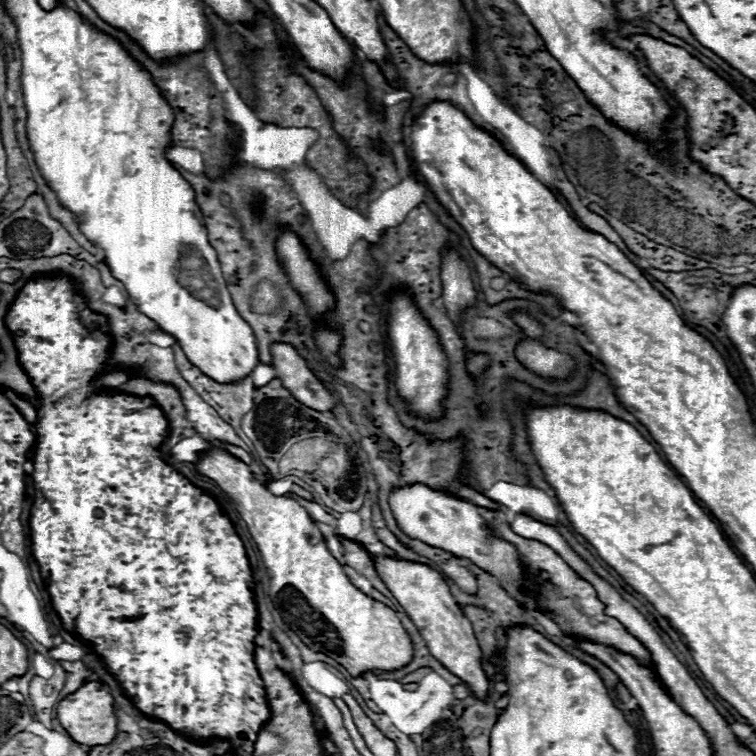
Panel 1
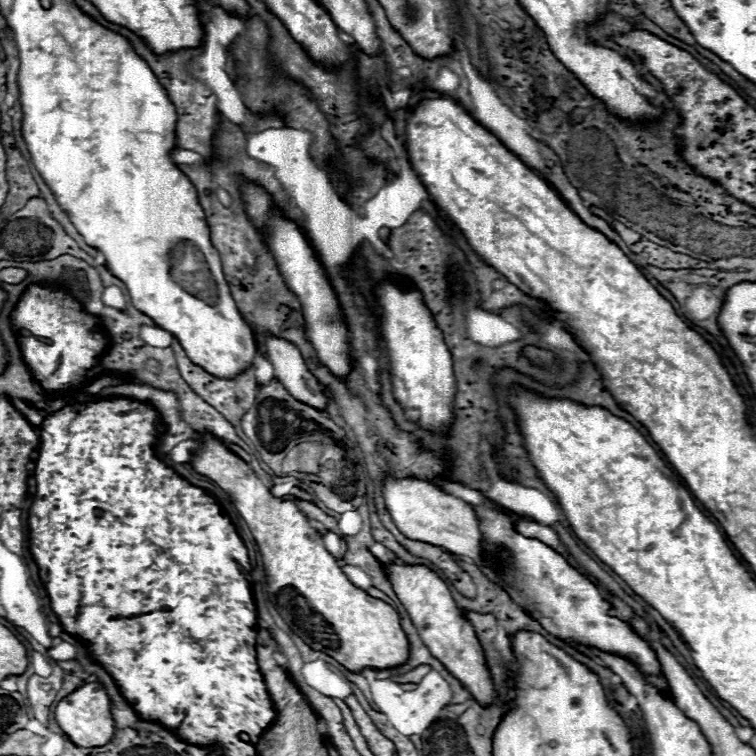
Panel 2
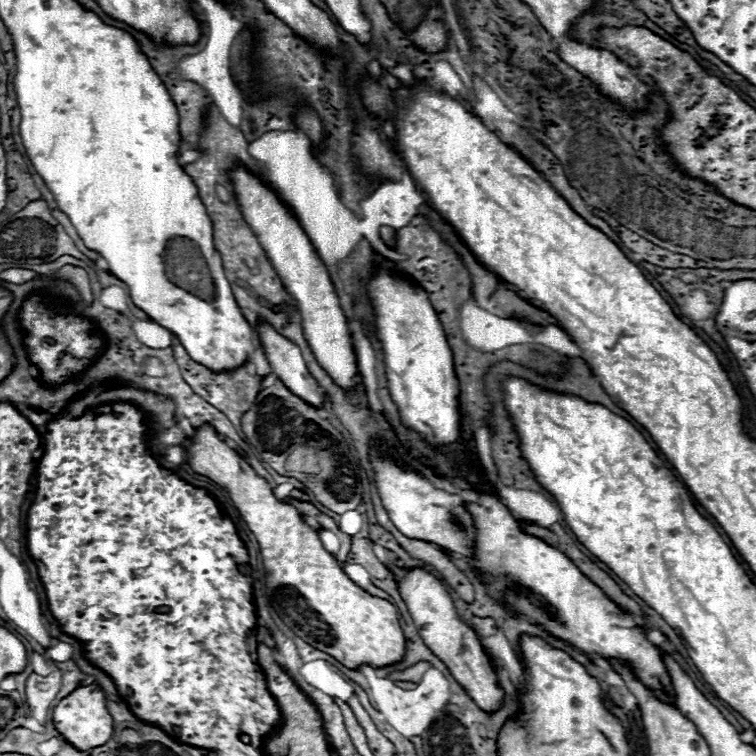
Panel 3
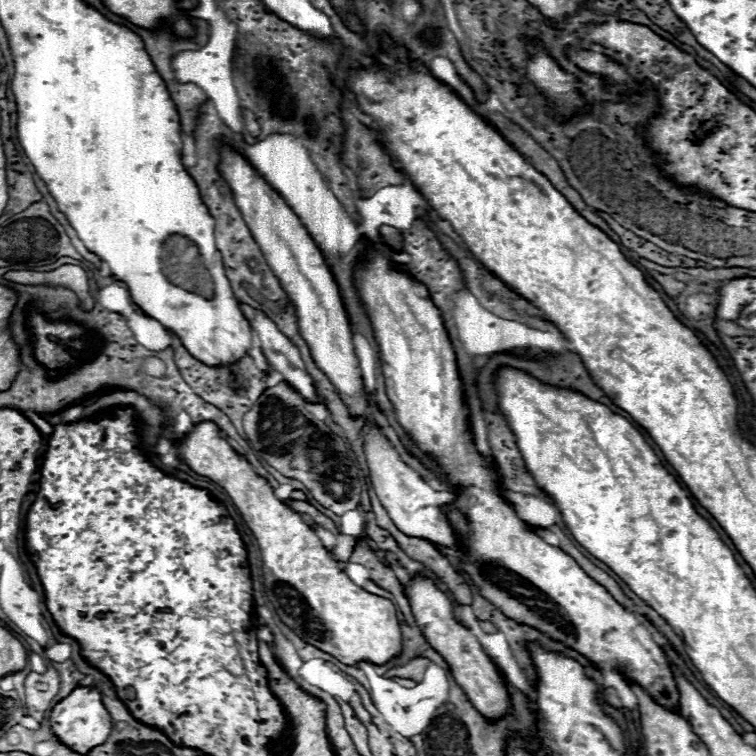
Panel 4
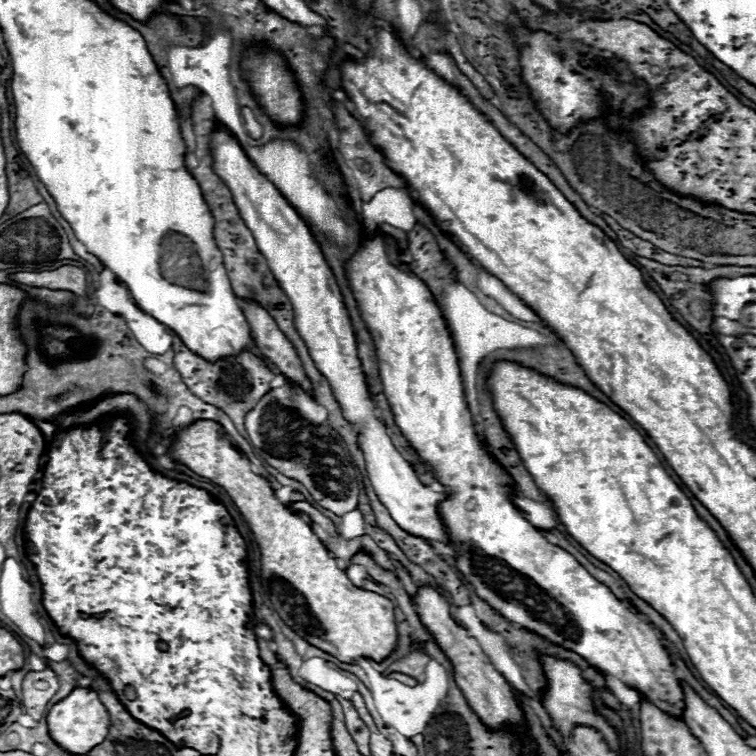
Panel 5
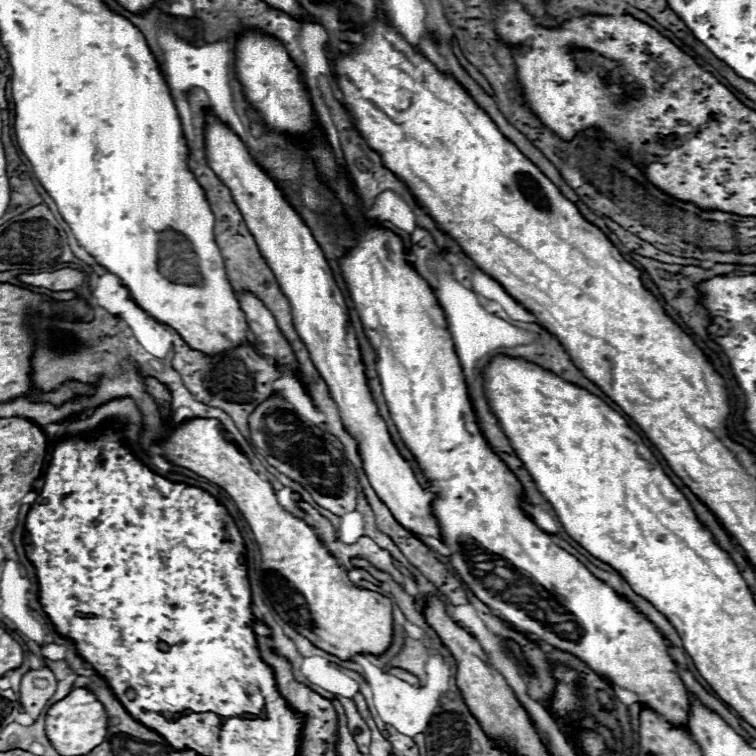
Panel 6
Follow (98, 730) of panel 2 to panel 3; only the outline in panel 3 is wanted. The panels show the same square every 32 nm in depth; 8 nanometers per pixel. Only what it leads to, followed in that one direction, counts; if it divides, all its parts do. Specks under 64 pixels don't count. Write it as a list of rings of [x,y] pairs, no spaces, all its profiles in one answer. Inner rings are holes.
[[[98,684],[80,686],[72,694],[62,698],[52,712],[52,720],[54,720],[54,726],[60,730],[62,738],[66,742],[70,742],[72,746],[76,746],[78,750],[102,746],[104,742],[110,740],[110,736],[114,732],[114,720],[106,706],[106,694],[102,692],[102,688]]]

